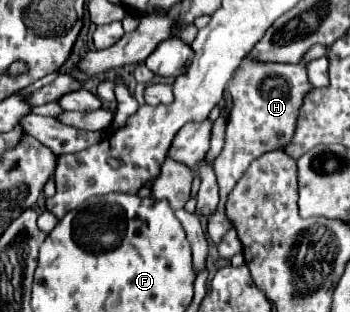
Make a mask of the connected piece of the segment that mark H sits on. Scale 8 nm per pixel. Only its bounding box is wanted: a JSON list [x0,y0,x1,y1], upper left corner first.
[209,45,327,243]

